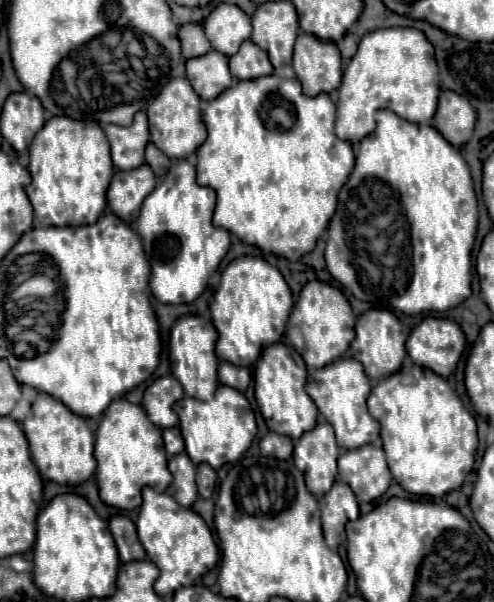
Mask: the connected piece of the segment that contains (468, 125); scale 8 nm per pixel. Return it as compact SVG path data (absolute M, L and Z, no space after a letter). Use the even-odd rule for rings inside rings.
M442 91L438 99L438 109L434 115L434 127L452 143L462 147L472 137L476 125L476 111L468 99L454 91Z

